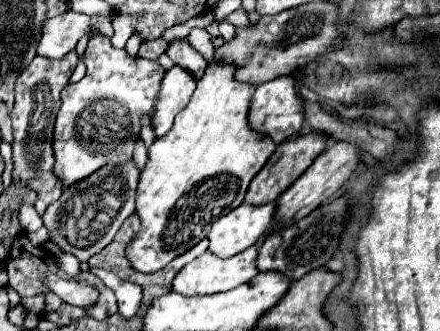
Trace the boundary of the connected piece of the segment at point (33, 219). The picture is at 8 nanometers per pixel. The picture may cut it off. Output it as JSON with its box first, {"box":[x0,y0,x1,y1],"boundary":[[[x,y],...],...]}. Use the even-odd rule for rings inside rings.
{"box":[17,202,43,232],"boundary":[[[23,202],[17,210],[17,216],[24,232],[35,232],[43,226],[42,218],[38,215],[34,206]]]}

